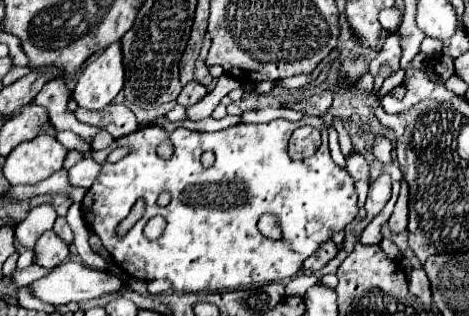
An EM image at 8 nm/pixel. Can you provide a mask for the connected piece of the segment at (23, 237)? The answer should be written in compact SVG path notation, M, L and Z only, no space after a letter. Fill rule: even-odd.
M42 204L42 206L34 208L34 212L30 212L30 216L26 216L26 220L22 220L22 224L16 226L18 242L26 250L34 252L38 238L42 236L42 232L46 232L54 226L54 220L56 220L56 212L50 204Z

